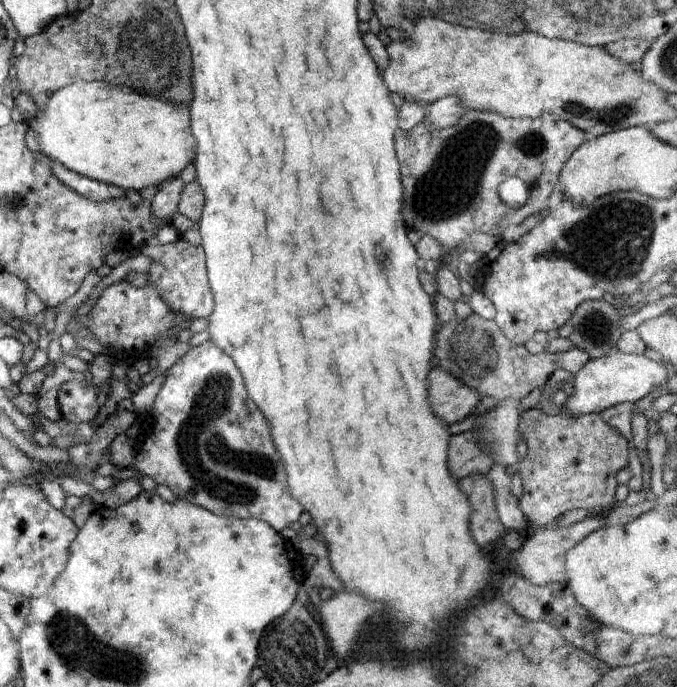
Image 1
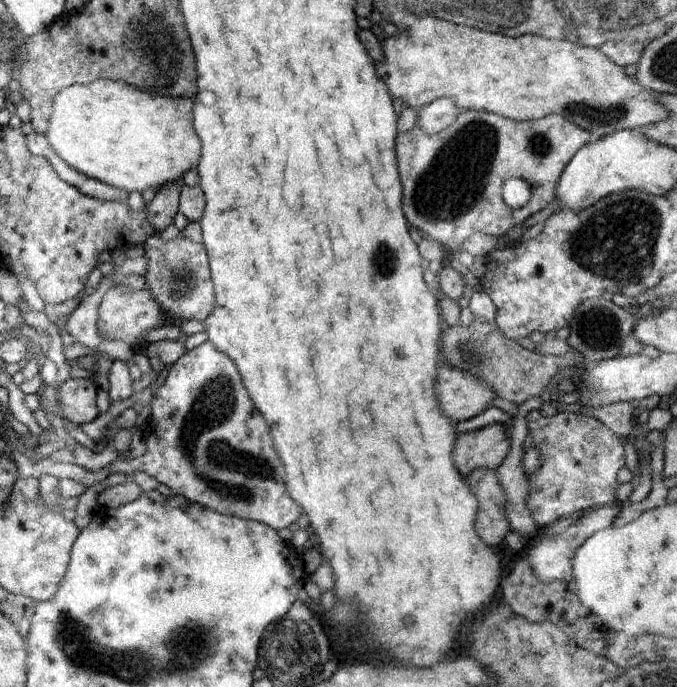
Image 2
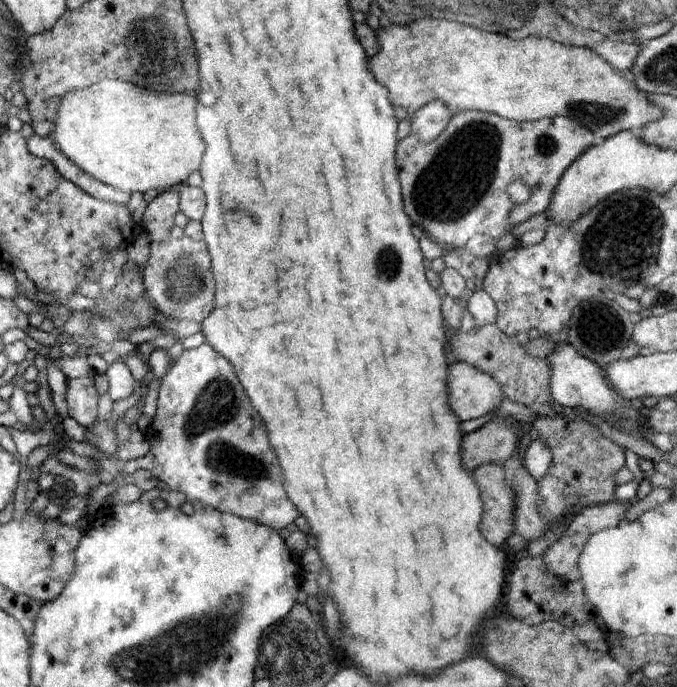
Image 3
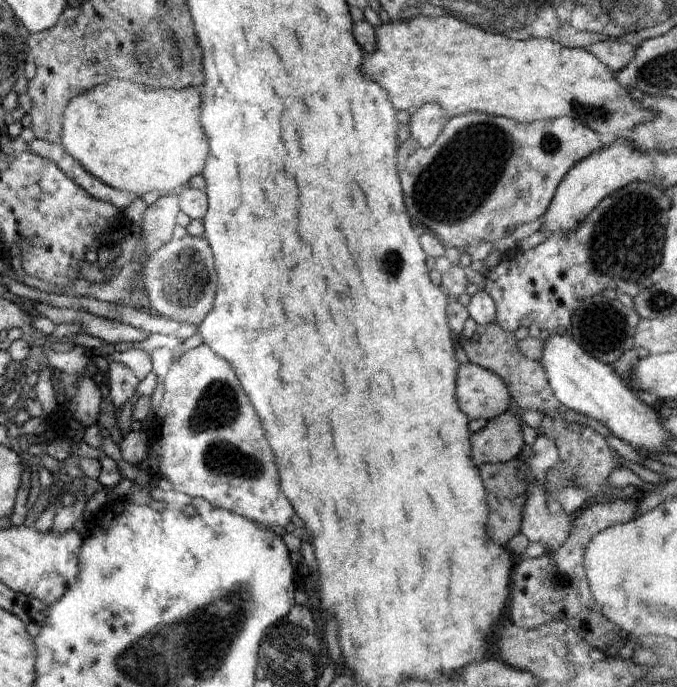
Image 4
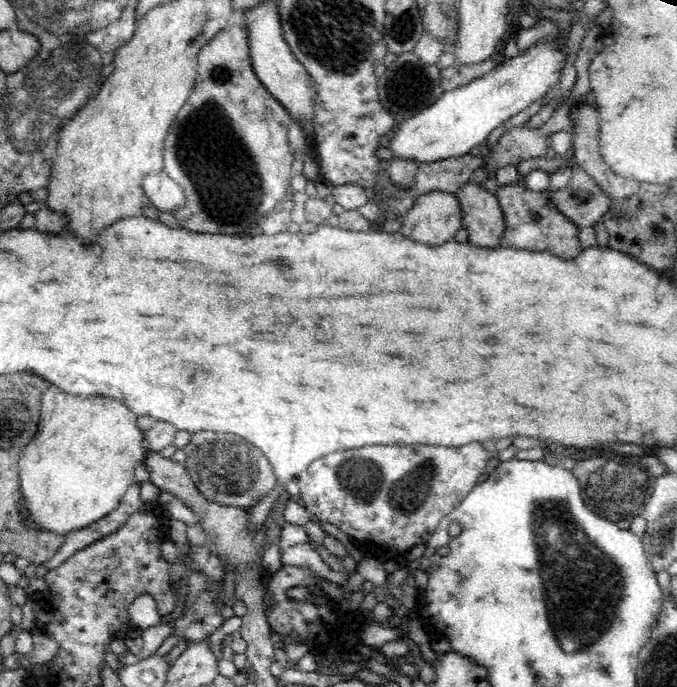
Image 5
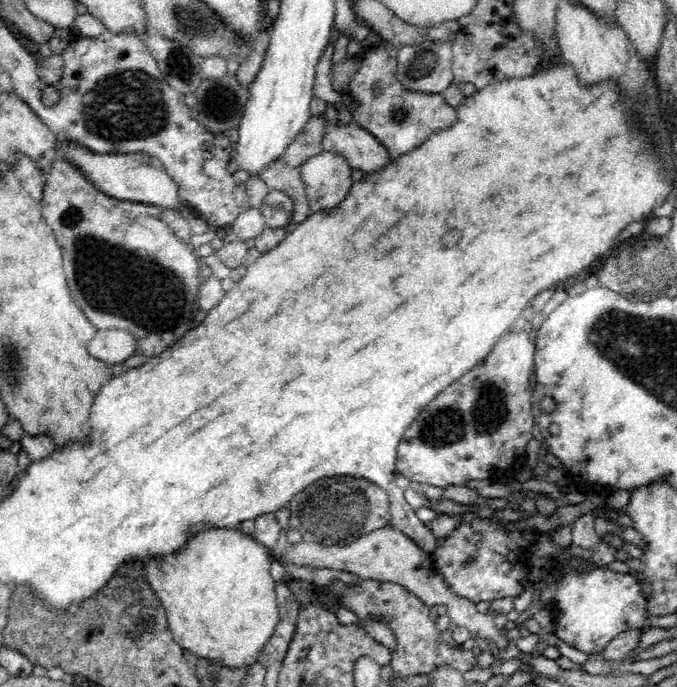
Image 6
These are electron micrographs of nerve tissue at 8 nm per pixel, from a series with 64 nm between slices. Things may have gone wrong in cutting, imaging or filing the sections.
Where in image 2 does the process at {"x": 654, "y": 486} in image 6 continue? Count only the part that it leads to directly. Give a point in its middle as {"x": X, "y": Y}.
{"x": 26, "y": 549}

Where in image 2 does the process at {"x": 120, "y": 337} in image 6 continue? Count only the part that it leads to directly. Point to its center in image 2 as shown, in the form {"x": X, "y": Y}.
{"x": 435, "y": 117}

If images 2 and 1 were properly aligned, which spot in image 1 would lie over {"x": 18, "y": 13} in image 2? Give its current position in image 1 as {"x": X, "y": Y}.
{"x": 18, "y": 13}

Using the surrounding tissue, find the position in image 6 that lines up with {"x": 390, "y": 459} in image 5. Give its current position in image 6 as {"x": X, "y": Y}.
{"x": 454, "y": 396}

